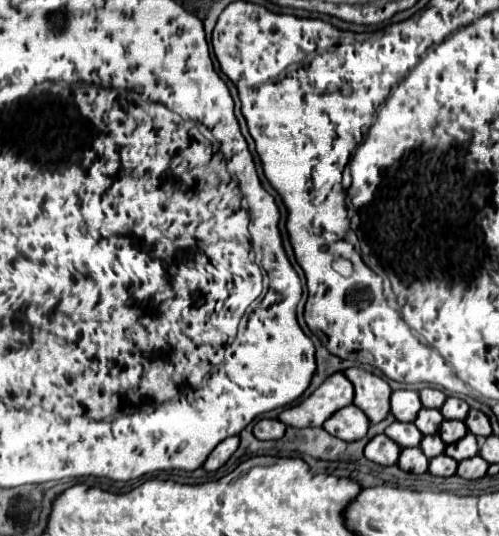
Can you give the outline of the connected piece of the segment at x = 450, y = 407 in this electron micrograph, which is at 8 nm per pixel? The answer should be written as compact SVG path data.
M447 397L447 401L443 403L443 407L439 411L443 413L445 419L461 419L463 421L469 411L469 405L459 397Z

